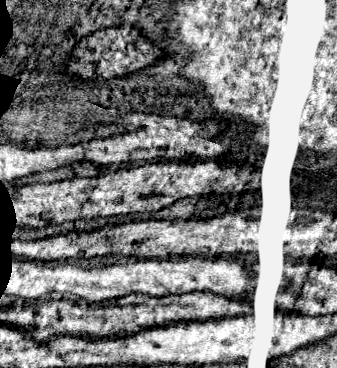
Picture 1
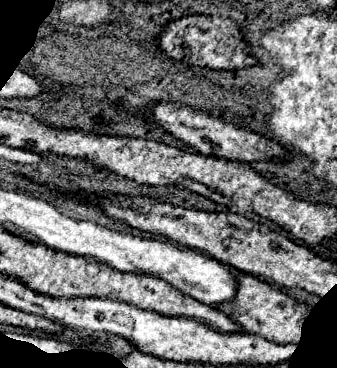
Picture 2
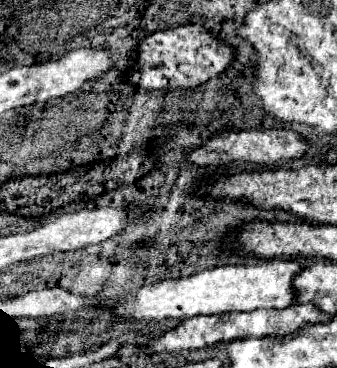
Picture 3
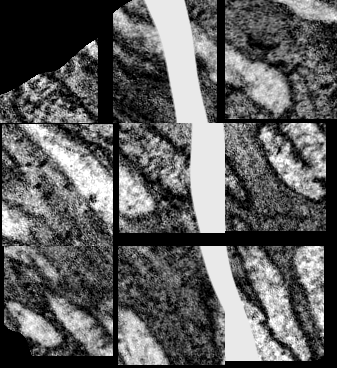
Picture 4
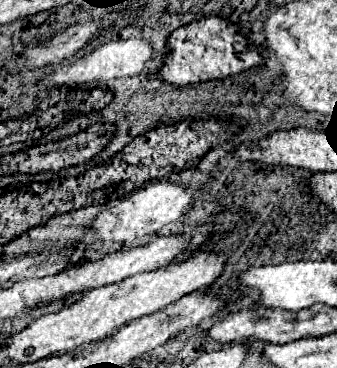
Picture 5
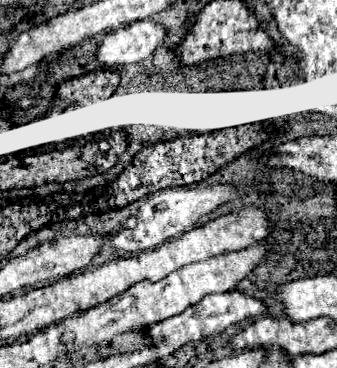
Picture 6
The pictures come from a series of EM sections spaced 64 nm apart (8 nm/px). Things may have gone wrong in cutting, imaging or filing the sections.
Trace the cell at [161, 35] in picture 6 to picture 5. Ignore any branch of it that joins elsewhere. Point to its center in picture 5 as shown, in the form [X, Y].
[126, 58]

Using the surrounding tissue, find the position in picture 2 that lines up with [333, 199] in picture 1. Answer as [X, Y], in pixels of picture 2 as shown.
[290, 225]

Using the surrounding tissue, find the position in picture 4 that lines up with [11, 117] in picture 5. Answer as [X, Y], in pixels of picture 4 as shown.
[125, 50]

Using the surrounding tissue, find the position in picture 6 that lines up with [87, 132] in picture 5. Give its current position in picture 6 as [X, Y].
[89, 143]

